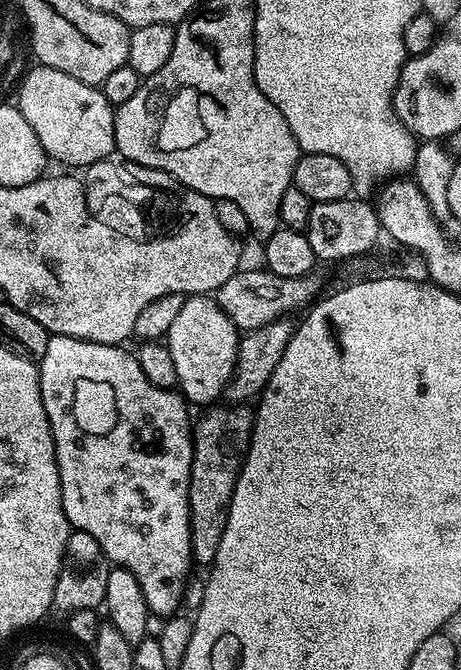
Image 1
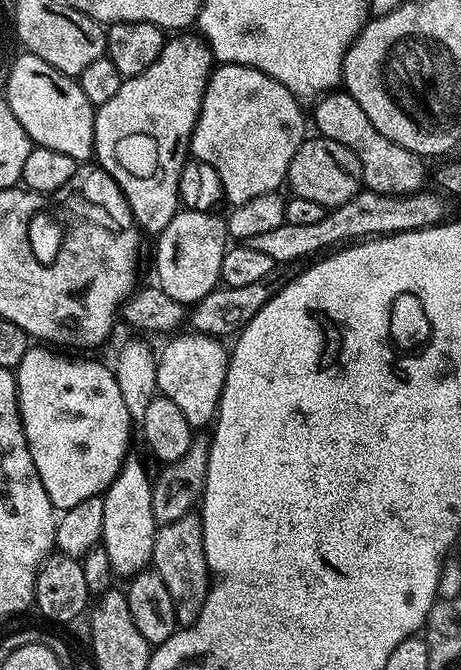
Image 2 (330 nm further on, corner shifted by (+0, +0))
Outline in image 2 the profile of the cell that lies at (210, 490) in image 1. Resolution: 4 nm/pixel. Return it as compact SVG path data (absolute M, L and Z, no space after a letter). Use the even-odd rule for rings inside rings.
M189 514L178 518L178 522L159 525L154 538L151 567L166 582L166 591L174 598L174 614L180 628L191 628L206 606L210 573L206 562L204 535L199 515Z

